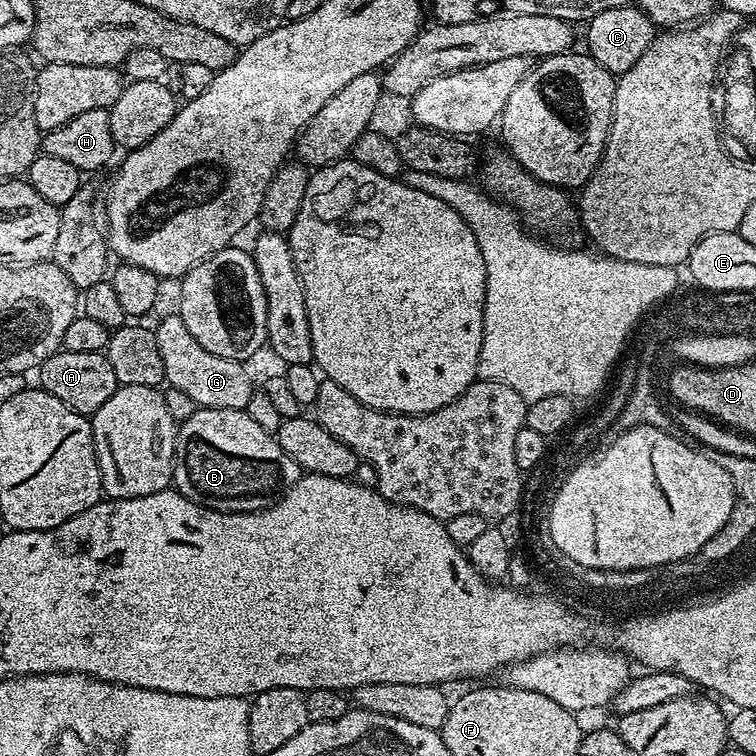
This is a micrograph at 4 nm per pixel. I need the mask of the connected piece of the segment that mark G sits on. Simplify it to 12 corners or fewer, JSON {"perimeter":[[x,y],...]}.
{"perimeter":[[179,315],[155,325],[168,388],[197,408],[247,409],[252,376]]}

